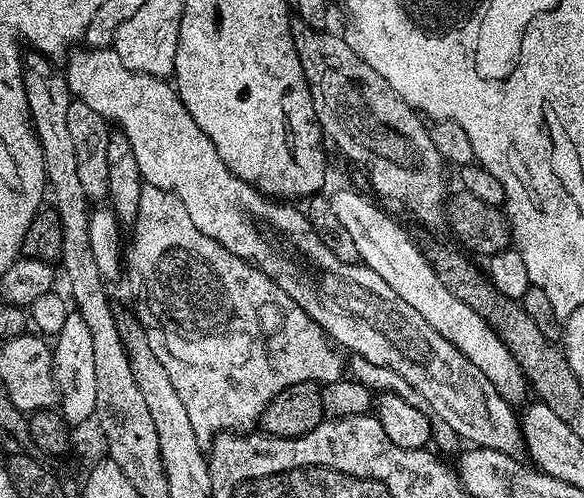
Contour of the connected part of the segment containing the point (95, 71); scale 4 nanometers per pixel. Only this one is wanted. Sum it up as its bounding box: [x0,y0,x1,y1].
[63,48,522,456]

